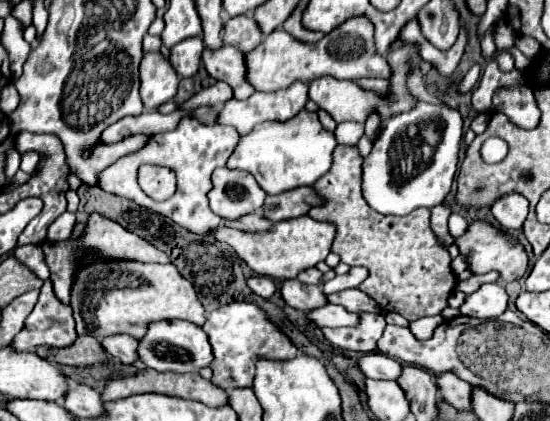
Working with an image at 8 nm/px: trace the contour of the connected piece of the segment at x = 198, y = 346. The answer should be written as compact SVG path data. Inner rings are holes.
M183 320L153 322L149 326L147 336L139 344L139 356L147 368L153 368L157 372L179 372L179 374L207 368L213 362L213 352L207 334L199 326Z

